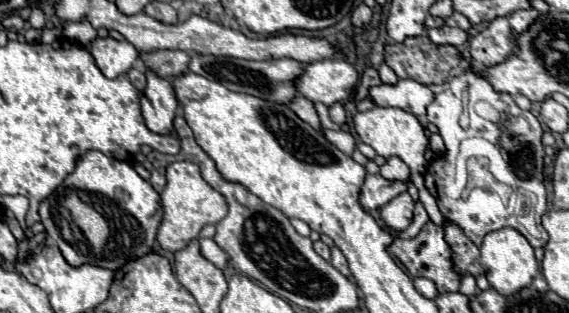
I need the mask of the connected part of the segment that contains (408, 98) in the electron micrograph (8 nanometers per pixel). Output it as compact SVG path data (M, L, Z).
M400 79L398 85L372 87L370 97L380 107L398 107L422 119L426 117L426 107L432 103L434 93L412 79Z

